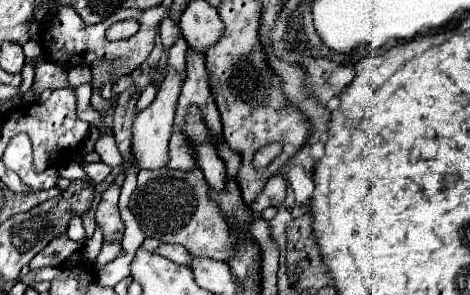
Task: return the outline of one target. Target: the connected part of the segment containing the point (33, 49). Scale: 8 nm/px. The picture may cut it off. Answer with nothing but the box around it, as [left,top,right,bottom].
[23,40,43,58]

